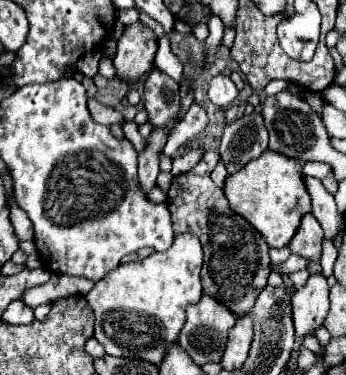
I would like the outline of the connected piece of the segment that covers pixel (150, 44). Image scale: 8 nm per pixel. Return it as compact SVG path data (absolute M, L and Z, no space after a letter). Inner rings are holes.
M135 22L127 26L117 40L117 52L113 64L117 68L117 76L125 82L133 82L145 72L151 70L153 58L157 52L157 36L155 32L143 24Z

